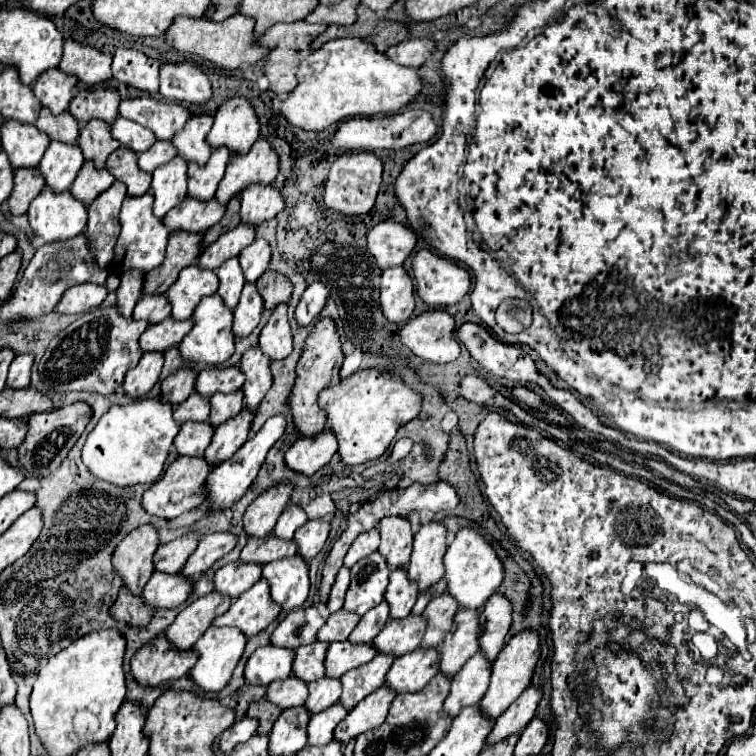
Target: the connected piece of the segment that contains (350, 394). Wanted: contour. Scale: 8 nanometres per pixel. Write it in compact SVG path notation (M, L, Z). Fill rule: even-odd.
M358 370L350 378L338 382L336 386L322 390L322 394L318 396L318 406L326 414L330 430L338 440L338 452L336 452L338 458L346 466L356 466L356 464L364 464L370 460L378 460L388 450L392 438L396 436L396 430L418 416L420 396L414 390L410 390L408 386L404 386L400 378L384 376L376 370Z

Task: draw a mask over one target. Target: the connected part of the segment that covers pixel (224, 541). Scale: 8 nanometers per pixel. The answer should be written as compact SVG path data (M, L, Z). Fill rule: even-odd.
M216 532L204 536L198 548L190 554L186 566L182 568L182 574L190 578L198 578L200 574L208 572L218 558L228 554L234 548L234 544L236 544L236 536L228 532Z

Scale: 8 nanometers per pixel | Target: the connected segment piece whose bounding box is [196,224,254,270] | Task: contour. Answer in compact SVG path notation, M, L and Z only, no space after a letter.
M236 226L230 234L222 234L218 242L208 246L196 264L204 270L218 270L226 260L236 258L246 246L254 242L254 226Z

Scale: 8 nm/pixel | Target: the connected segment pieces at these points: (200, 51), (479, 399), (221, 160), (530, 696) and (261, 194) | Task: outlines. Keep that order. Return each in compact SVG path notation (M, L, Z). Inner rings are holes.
M234 14L230 18L226 18L224 22L214 22L214 20L206 20L206 18L174 18L172 26L166 30L164 34L166 44L172 46L178 52L188 52L188 54L196 54L208 62L212 62L218 68L224 70L236 70L242 68L246 64L256 64L258 60L262 60L266 56L266 48L258 48L254 44L254 20L242 14Z
M466 376L460 382L460 396L466 398L468 402L474 402L474 404L480 404L480 406L488 406L496 398L496 392L482 378Z
M214 150L206 168L188 164L188 194L200 202L210 202L220 180L224 178L228 160L230 156L226 150Z
M532 686L526 688L516 698L516 702L512 702L512 706L496 718L494 728L490 730L490 734L486 738L486 746L490 748L494 744L506 740L512 734L520 734L526 728L526 724L534 718L534 710L540 702L540 696L542 696L542 692L538 688L532 688Z
M250 186L242 192L240 218L244 224L262 224L284 210L280 192L272 186Z

